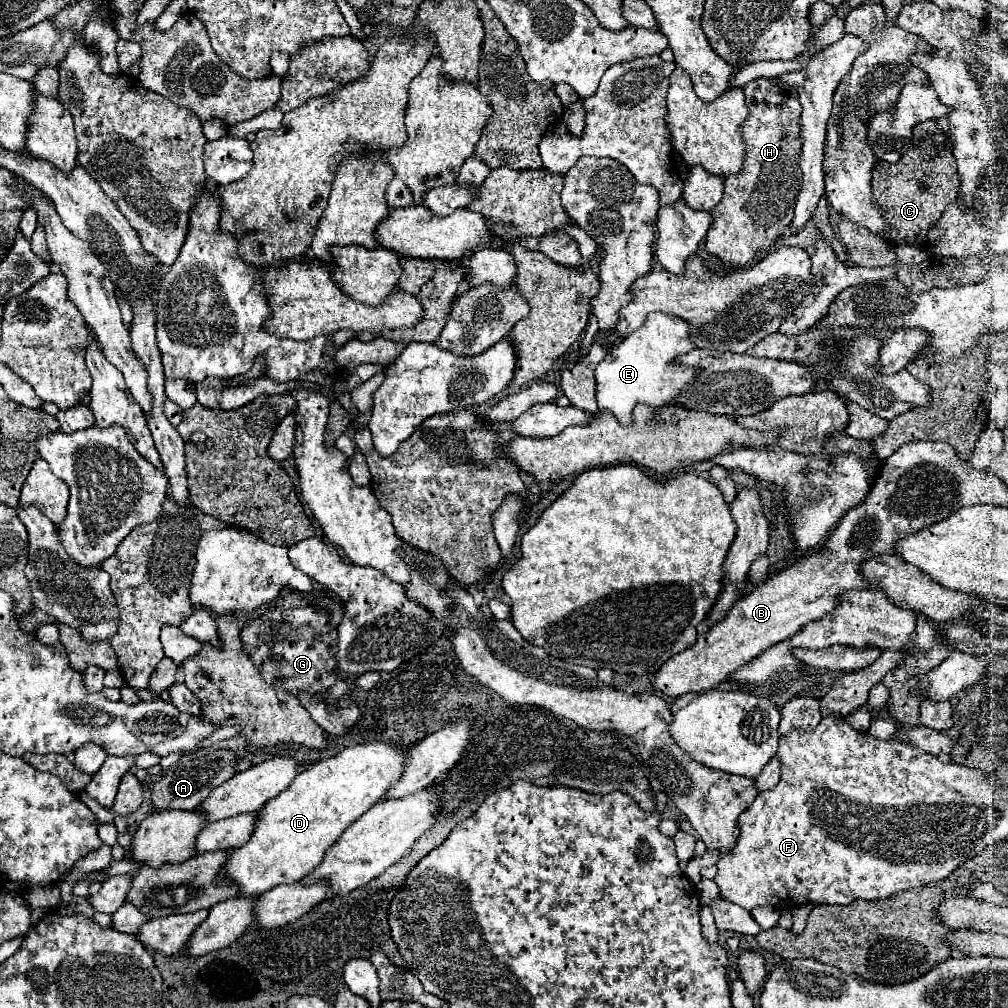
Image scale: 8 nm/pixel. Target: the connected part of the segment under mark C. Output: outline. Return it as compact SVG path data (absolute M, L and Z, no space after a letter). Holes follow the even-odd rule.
M935 120L923 122L915 126L913 136L923 136L923 140L917 140L915 148L903 154L903 158L897 164L883 164L877 162L873 168L873 200L879 208L883 208L889 232L885 230L881 236L885 242L899 246L899 244L917 244L917 246L929 246L927 232L937 224L937 220L943 216L945 208L955 202L955 190L959 188L959 178L956 173L955 158L949 150L937 152L937 146L943 146L943 130ZM927 158L933 158L929 162Z

